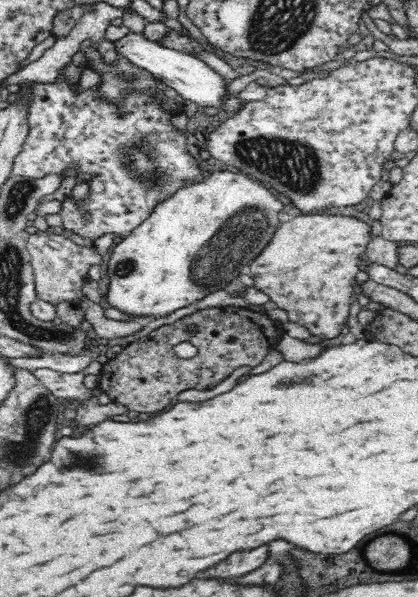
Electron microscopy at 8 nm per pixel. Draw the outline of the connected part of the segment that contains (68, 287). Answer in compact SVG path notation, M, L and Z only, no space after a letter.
M38 230L29 234L27 249L30 253L30 262L34 273L35 291L37 299L53 304L57 307L60 301L82 305L88 303L81 291L85 280L89 279L89 268L99 266L102 256L93 250L93 246L79 246L67 236L53 235L47 231Z

